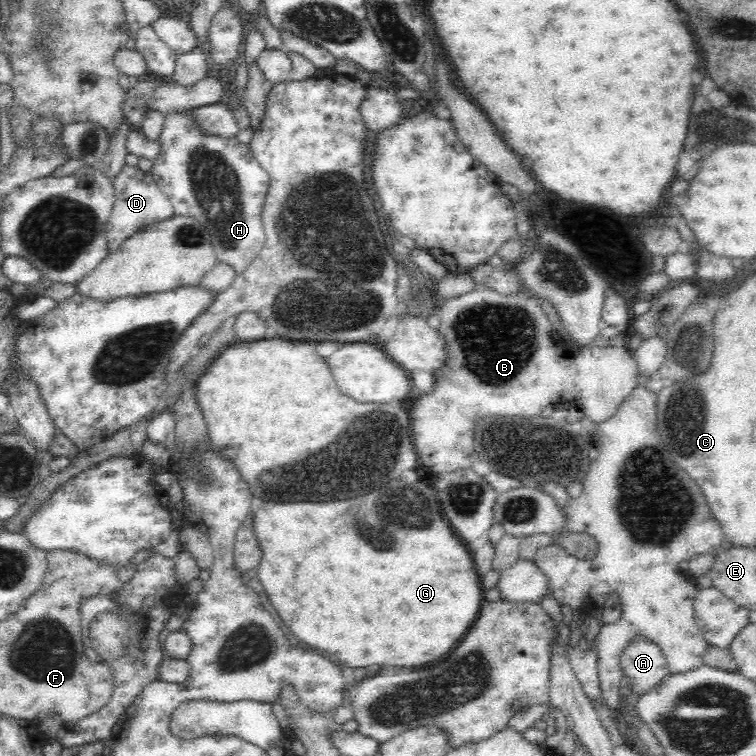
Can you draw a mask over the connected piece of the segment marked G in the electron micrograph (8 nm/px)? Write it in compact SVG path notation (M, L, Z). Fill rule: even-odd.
M416 468L404 470L402 478L394 480L386 488L372 490L366 496L338 502L264 502L254 516L254 532L261 543L263 558L258 566L258 573L264 594L268 594L272 607L290 631L302 640L308 649L313 649L327 656L334 656L338 662L350 668L356 666L398 666L398 668L420 668L432 666L442 658L448 658L450 652L462 642L470 626L479 617L485 601L485 588L478 573L473 552L454 531L454 527L445 518L437 500L436 489L426 482L418 480Z

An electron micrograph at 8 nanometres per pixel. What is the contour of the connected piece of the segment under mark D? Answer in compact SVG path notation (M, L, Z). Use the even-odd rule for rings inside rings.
M125 165L118 178L114 180L115 200L106 223L106 239L108 250L114 251L116 246L131 234L152 223L162 222L175 215L174 207L161 192L158 183L149 172L140 170L138 165Z

